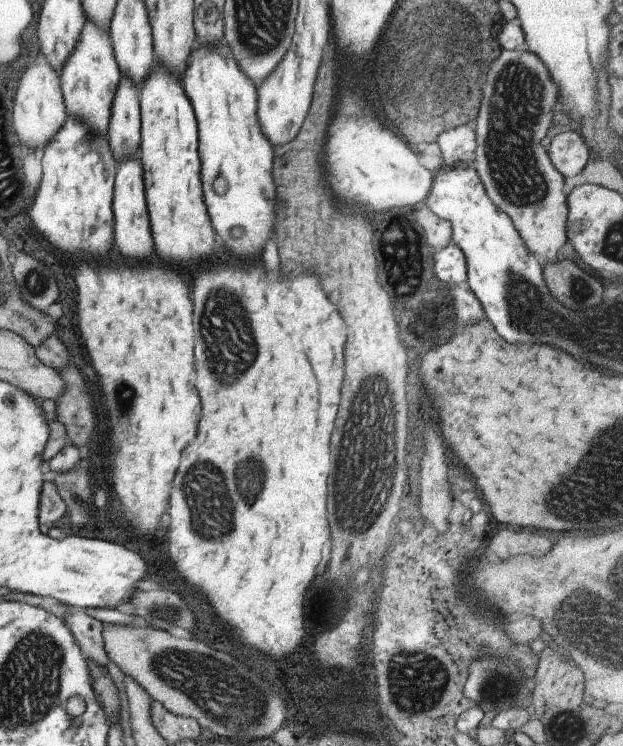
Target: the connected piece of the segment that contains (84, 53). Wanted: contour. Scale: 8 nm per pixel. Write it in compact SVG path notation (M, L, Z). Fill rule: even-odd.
M88 22L82 28L78 44L70 54L70 58L66 60L61 72L60 88L64 96L67 118L70 116L78 118L88 126L90 132L107 136L112 106L114 106L112 102L114 102L120 79L120 68L116 64L110 33L100 28L98 24Z

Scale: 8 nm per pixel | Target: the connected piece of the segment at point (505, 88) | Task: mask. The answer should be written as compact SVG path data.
M502 50L500 58L490 66L490 72L486 76L486 84L482 88L480 112L473 125L477 144L471 156L473 169L481 178L490 200L496 204L498 210L502 210L512 219L514 228L524 240L526 248L536 256L536 260L543 267L558 262L561 256L559 250L568 241L566 222L569 220L569 208L566 206L564 178L540 144L552 122L550 116L552 116L554 100L556 100L556 86L552 84L538 56L532 56L530 52Z

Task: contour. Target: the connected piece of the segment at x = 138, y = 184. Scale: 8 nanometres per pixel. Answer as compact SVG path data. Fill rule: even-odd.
M124 158L122 164L117 165L114 186L114 236L118 250L128 258L144 260L152 254L152 236L150 236L150 218L146 206L146 192L144 192L144 168L140 158Z

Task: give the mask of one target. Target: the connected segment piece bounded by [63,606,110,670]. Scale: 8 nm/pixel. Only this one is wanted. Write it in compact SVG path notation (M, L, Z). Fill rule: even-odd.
M70 606L63 618L76 642L79 644L85 658L92 661L96 666L108 670L108 656L102 638L101 626L97 619L94 619L83 610Z

